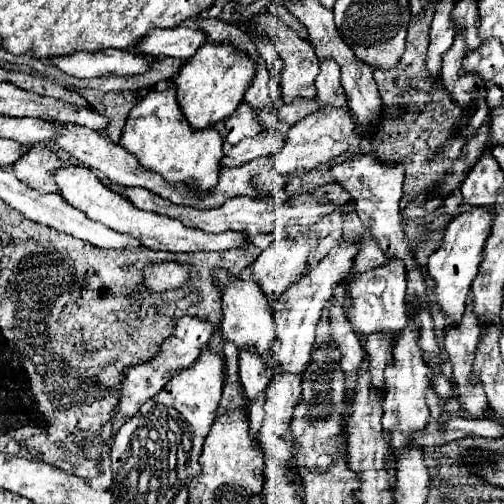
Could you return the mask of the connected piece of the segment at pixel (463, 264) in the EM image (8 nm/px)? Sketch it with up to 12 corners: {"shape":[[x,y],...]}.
{"shape":[[473,206],[429,256],[441,314],[465,312],[495,212]]}

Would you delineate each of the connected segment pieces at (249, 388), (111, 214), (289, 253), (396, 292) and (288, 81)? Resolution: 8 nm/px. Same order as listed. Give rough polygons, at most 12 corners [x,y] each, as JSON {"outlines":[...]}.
{"outlines":[[[239,354],[239,378],[249,402],[265,396],[271,380],[259,356]],[[85,166],[53,174],[65,202],[169,252],[239,248],[245,232],[205,234],[135,208]],[[317,236],[277,238],[249,266],[269,302],[307,272]],[[389,262],[357,274],[349,316],[361,336],[409,322],[405,272]],[[273,14],[253,24],[283,58],[283,100],[315,98],[319,60]]]}

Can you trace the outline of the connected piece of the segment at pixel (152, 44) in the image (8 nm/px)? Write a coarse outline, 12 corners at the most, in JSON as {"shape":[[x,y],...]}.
{"shape":[[187,26],[153,28],[135,46],[137,54],[187,60],[209,42]]}

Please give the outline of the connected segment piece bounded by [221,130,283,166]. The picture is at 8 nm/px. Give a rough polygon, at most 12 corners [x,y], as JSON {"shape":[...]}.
{"shape":[[263,130],[231,146],[223,166],[275,154],[283,140],[277,130]]}

